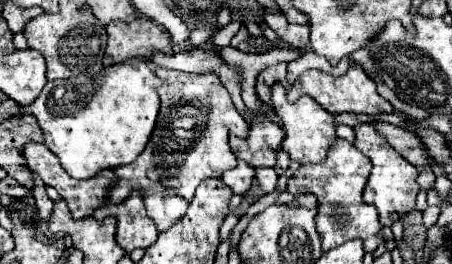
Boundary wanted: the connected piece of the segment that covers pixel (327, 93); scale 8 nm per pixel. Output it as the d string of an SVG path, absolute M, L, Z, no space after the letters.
M361 66L351 68L347 74L343 76L331 76L325 74L321 70L307 70L303 72L295 82L291 92L287 94L289 102L295 102L297 98L301 98L303 94L311 96L315 102L319 102L325 110L329 110L331 114L343 114L343 112L363 112L363 114L383 114L383 112L393 112L391 102L387 102L385 98L381 98L375 90L375 82L363 72Z

